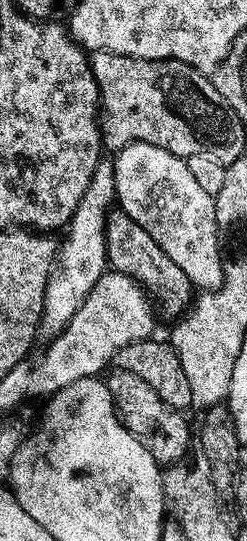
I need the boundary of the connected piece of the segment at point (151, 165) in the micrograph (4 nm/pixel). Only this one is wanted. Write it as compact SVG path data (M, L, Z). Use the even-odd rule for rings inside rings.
M132 141L116 150L115 159L112 158L113 175L115 177L116 204L187 275L194 290L212 291L217 289L223 281L223 256L221 245L217 242L219 230L215 219L214 194L203 191L199 182L187 171L184 157L177 157L163 147L155 147L151 143Z

